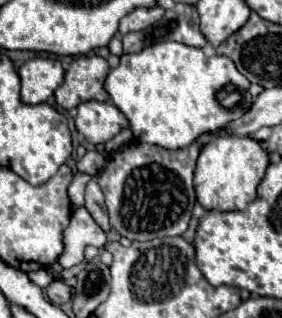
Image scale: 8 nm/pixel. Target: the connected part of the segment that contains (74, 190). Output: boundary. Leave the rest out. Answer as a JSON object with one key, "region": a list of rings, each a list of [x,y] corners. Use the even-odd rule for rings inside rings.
{"region":[[[83,172],[75,174],[75,178],[73,178],[71,186],[69,186],[69,200],[71,200],[73,210],[77,206],[83,206],[83,192],[85,192],[85,186],[87,186],[89,180],[91,180],[89,174],[83,174]]]}

